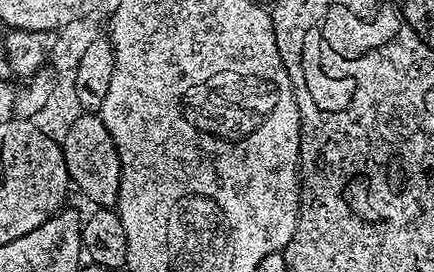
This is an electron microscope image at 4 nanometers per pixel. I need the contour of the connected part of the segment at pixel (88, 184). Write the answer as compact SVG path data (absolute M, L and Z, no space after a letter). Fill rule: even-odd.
M82 112L69 127L69 132L61 140L65 168L72 187L75 186L88 198L95 208L111 208L118 203L121 188L121 160L117 156L117 148L113 144L113 136L109 136L109 128L105 128L102 117L95 112Z

